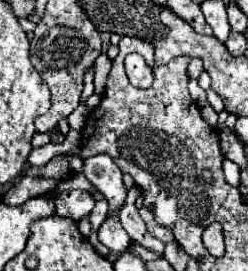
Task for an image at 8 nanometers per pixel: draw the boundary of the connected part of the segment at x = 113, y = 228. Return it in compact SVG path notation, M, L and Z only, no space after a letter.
M107 218L107 220L101 224L101 228L99 228L97 234L99 234L101 244L105 244L105 246L107 246L111 252L115 252L115 254L121 254L121 250L125 250L125 248L129 246L129 242L131 242L131 238L129 238L129 234L123 230L119 218Z

